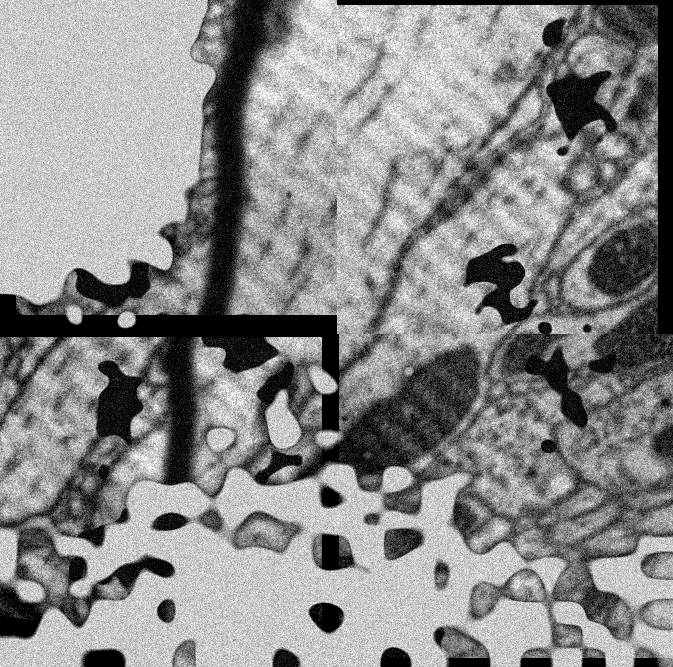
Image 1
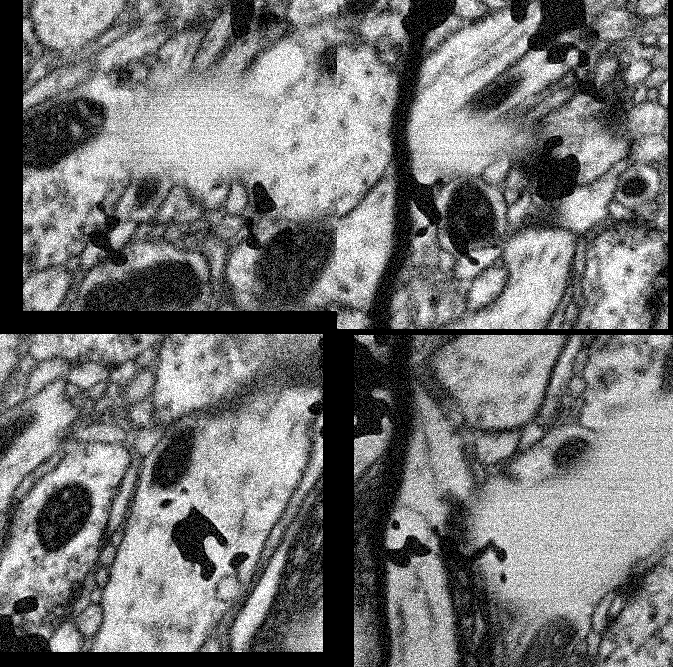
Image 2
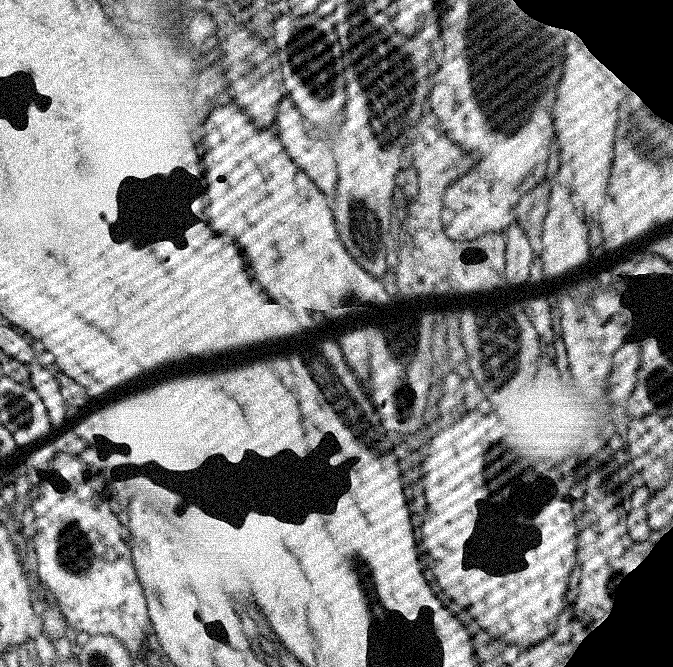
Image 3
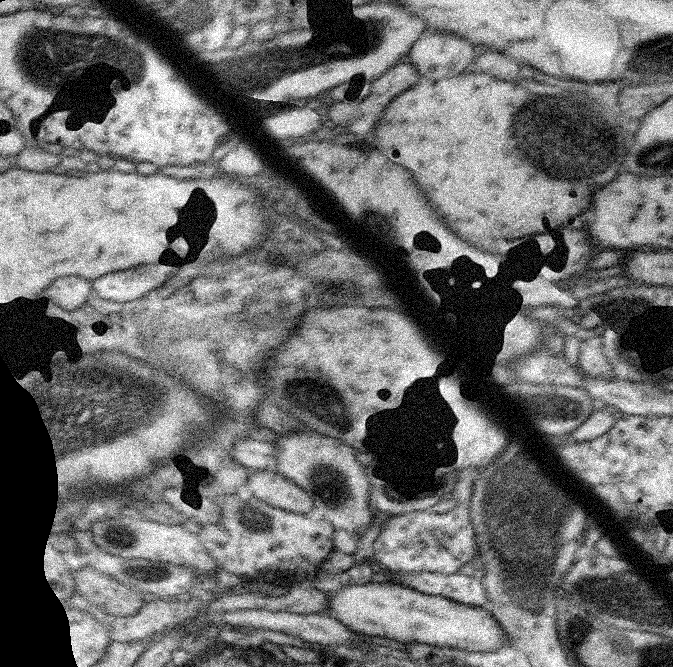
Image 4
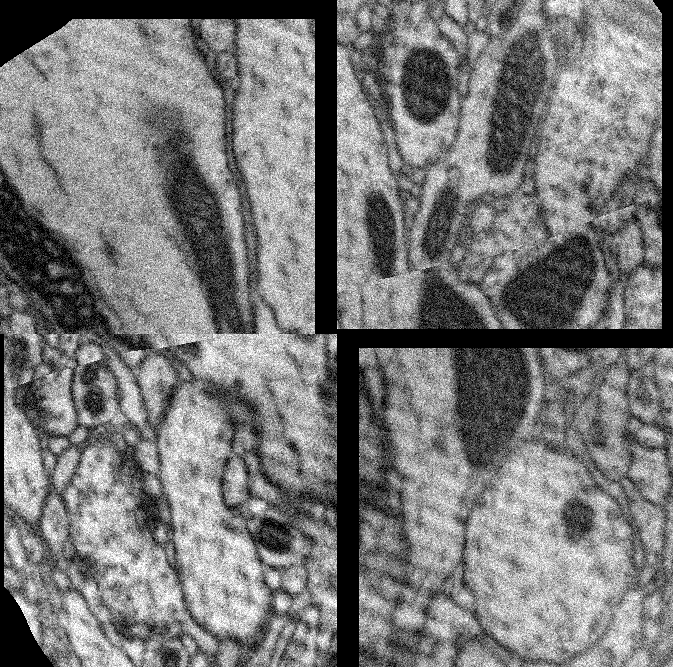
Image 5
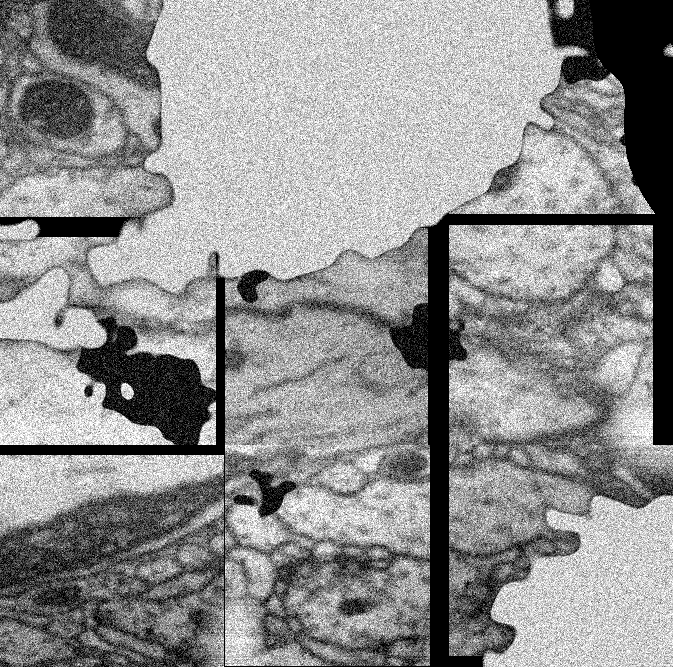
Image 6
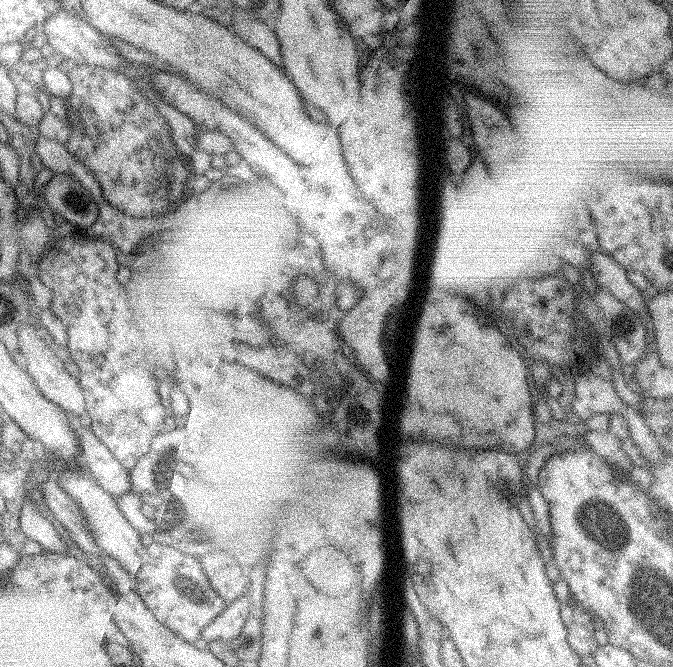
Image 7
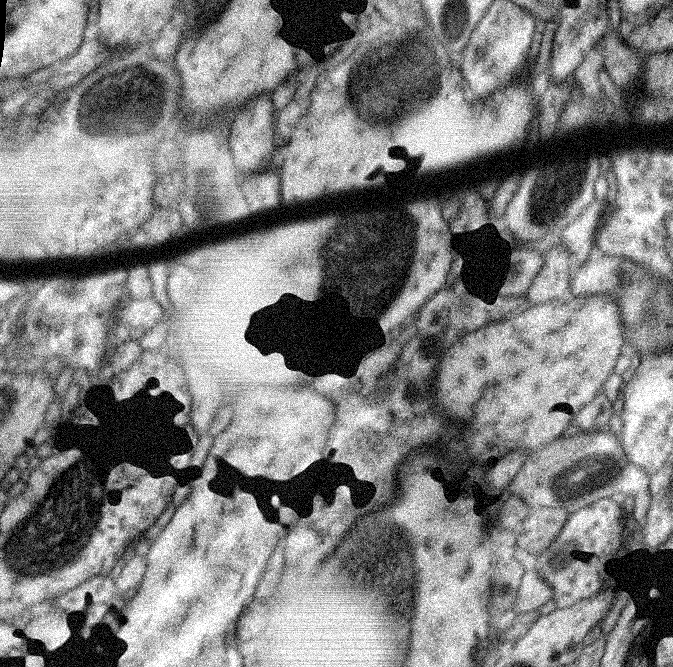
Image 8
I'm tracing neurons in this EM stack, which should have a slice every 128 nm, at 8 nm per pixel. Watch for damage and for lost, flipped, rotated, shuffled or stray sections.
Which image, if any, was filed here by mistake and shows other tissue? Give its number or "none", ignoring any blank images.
none

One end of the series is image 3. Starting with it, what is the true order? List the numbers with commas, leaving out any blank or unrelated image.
3, 1, 6, 5, 2, 7, 8, 4

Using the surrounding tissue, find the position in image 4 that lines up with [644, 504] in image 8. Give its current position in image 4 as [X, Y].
[352, 579]

